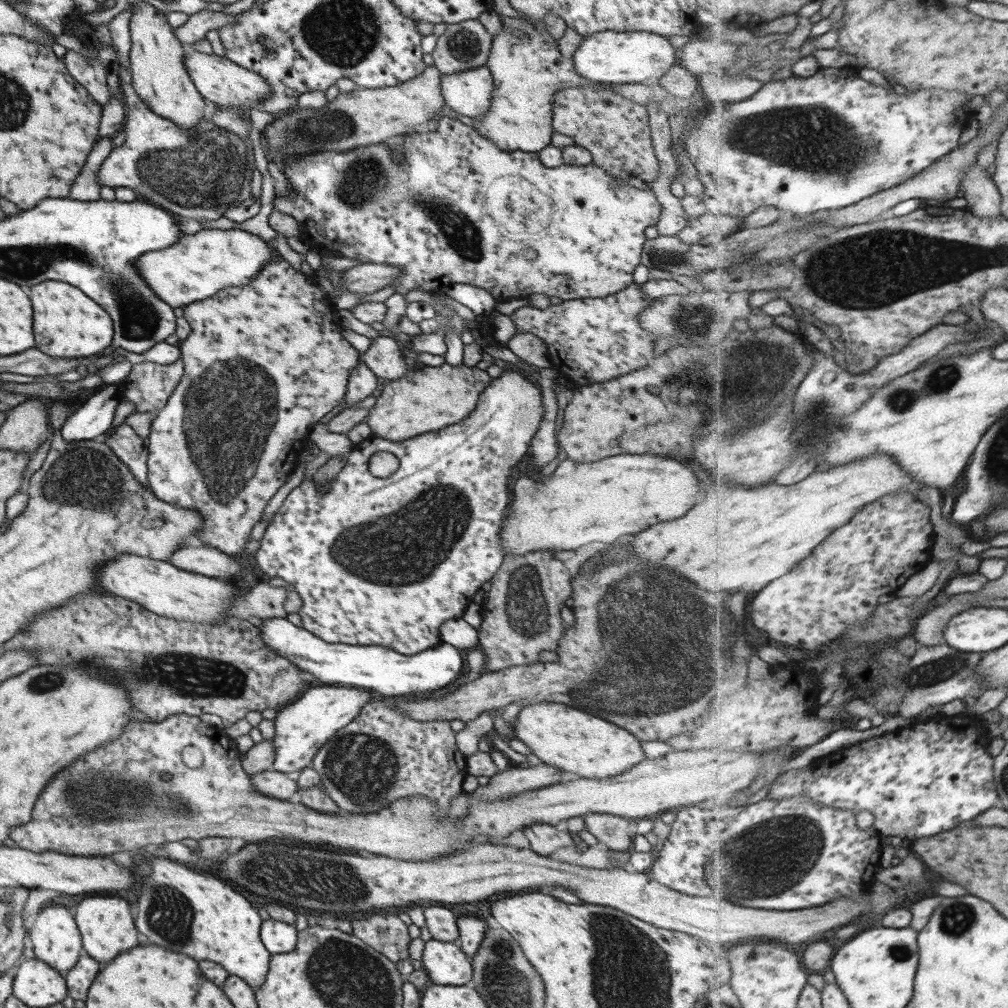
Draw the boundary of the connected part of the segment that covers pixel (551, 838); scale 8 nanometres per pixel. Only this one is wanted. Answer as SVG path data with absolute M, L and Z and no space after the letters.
M536 823L524 827L523 833L528 838L531 849L541 856L549 856L562 847L575 846L570 832L563 827Z

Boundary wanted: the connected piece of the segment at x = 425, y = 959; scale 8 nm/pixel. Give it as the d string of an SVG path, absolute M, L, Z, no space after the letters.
M430 939L421 958L424 970L434 984L462 986L473 977L472 957L456 942Z

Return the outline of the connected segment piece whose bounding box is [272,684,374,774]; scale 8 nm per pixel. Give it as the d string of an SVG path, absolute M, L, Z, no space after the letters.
M348 685L318 686L307 688L294 702L276 712L274 725L276 735L272 739L276 756L274 771L294 772L310 766L319 748L341 728L350 724L362 711L362 707L372 700L372 689L349 687Z

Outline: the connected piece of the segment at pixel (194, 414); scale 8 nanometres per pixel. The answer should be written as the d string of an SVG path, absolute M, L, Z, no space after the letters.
M266 242L266 244L272 243L273 258L271 258L271 262L267 262L263 266L259 275L250 284L229 286L219 290L218 294L214 294L213 297L205 298L204 301L191 302L183 308L183 317L191 326L190 335L185 342L180 343L181 357L185 364L184 375L182 375L182 379L173 390L164 408L154 415L150 433L144 441L149 452L147 456L147 477L148 485L151 488L150 492L156 498L171 503L178 508L195 508L205 517L205 522L201 526L201 530L195 534L193 542L214 547L229 555L243 554L250 536L250 530L260 522L268 502L272 500L274 494L280 490L280 486L287 481L289 475L299 464L299 458L306 446L309 432L319 422L320 418L326 416L330 410L334 410L338 404L341 404L341 400L345 397L347 391L350 372L361 362L361 353L356 351L356 348L352 347L350 342L344 339L344 336L340 333L342 329L340 317L332 299L320 291L314 278L308 278L304 273L292 268L290 263L276 251L274 242Z

